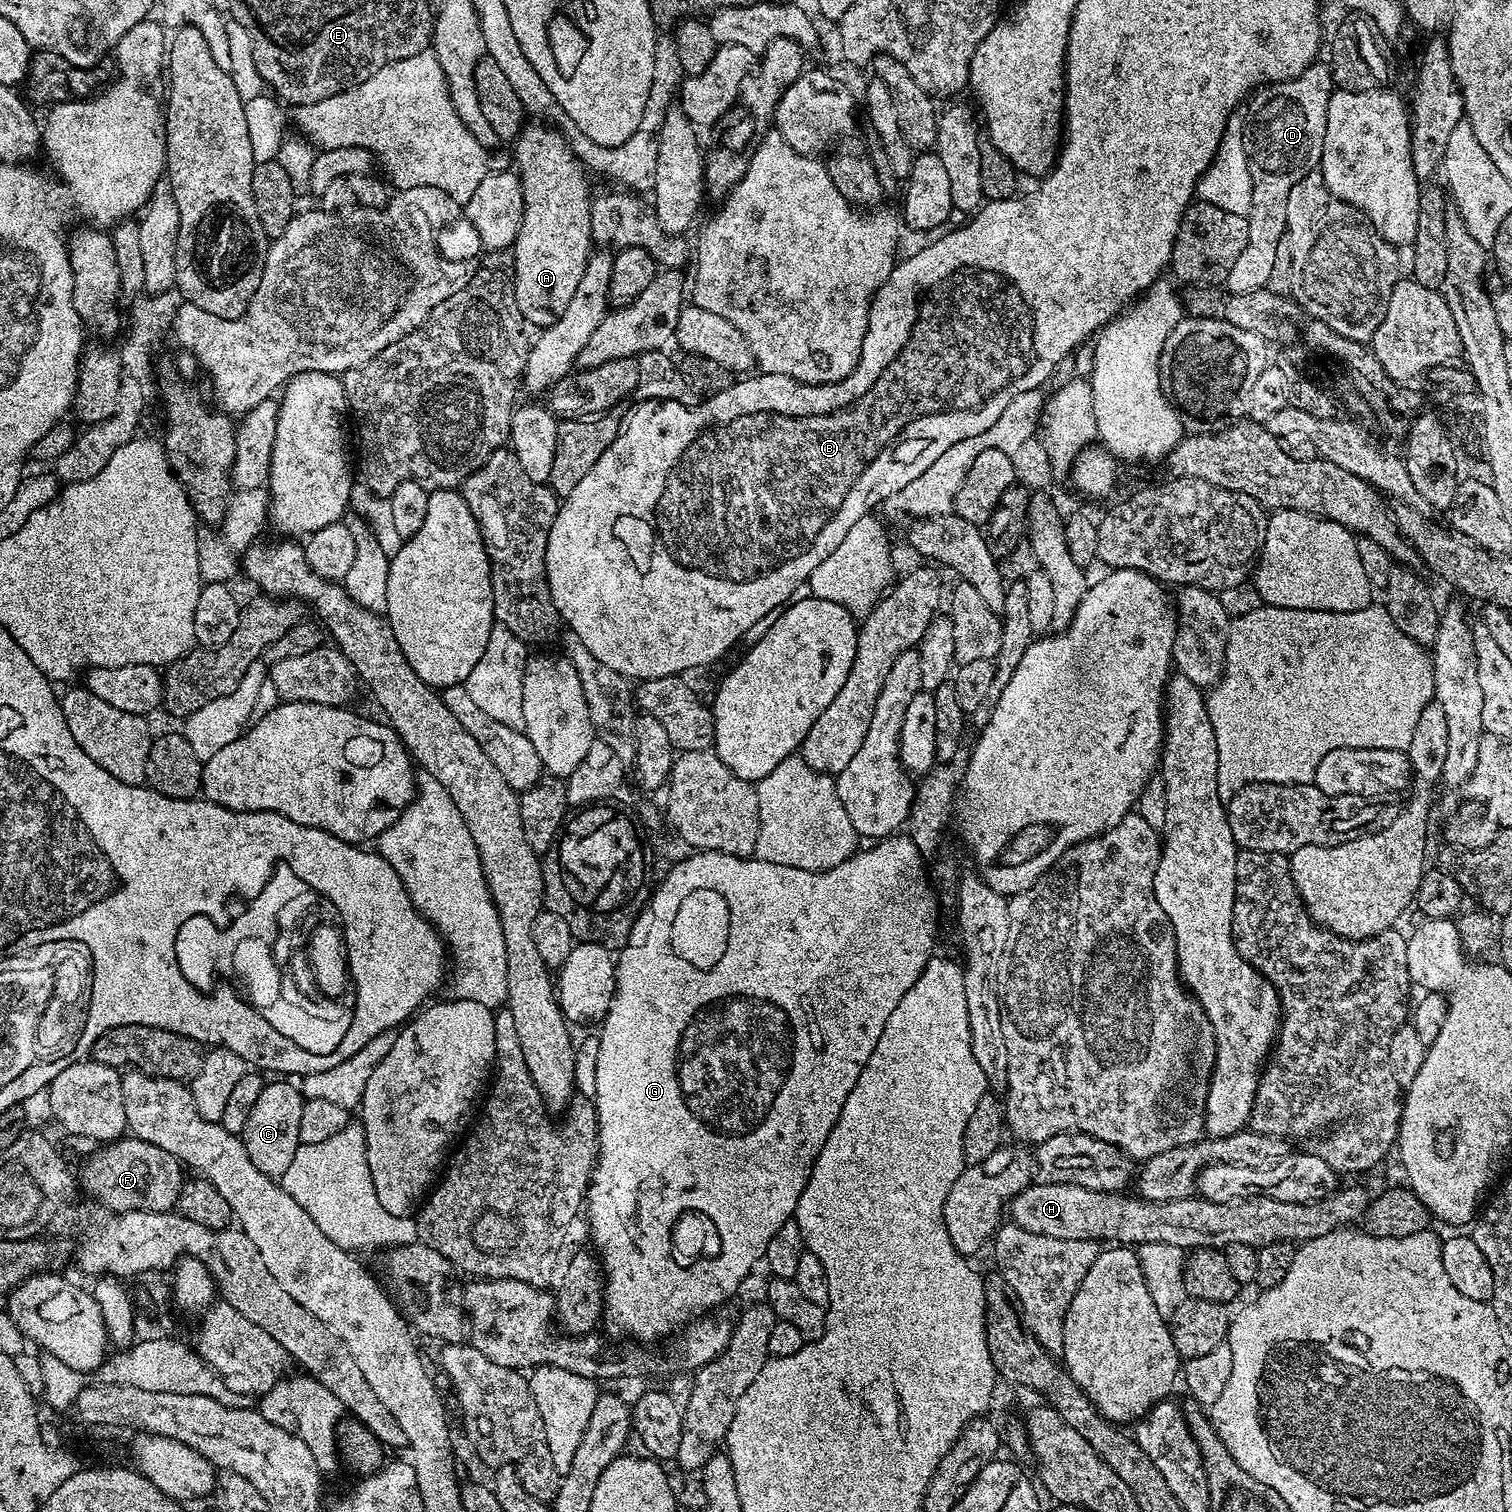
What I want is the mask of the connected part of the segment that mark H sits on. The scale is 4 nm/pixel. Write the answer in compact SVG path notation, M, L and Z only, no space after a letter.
M1034 1182L1016 1193L1009 1201L1008 1214L1011 1221L1020 1228L1031 1233L1046 1234L1047 1237L1062 1238L1063 1240L1114 1238L1115 1243L1124 1246L1139 1246L1150 1242L1160 1241L1174 1245L1181 1250L1195 1250L1207 1247L1218 1240L1219 1245L1227 1246L1232 1242L1242 1242L1261 1248L1266 1245L1281 1242L1303 1242L1313 1240L1340 1229L1349 1227L1363 1217L1371 1200L1371 1193L1362 1186L1337 1187L1320 1200L1304 1201L1302 1203L1282 1202L1263 1194L1256 1196L1233 1196L1229 1200L1207 1200L1201 1196L1191 1196L1184 1199L1168 1201L1148 1200L1138 1194L1126 1196L1124 1192L1102 1192L1096 1189L1084 1188L1070 1183L1043 1184Z

